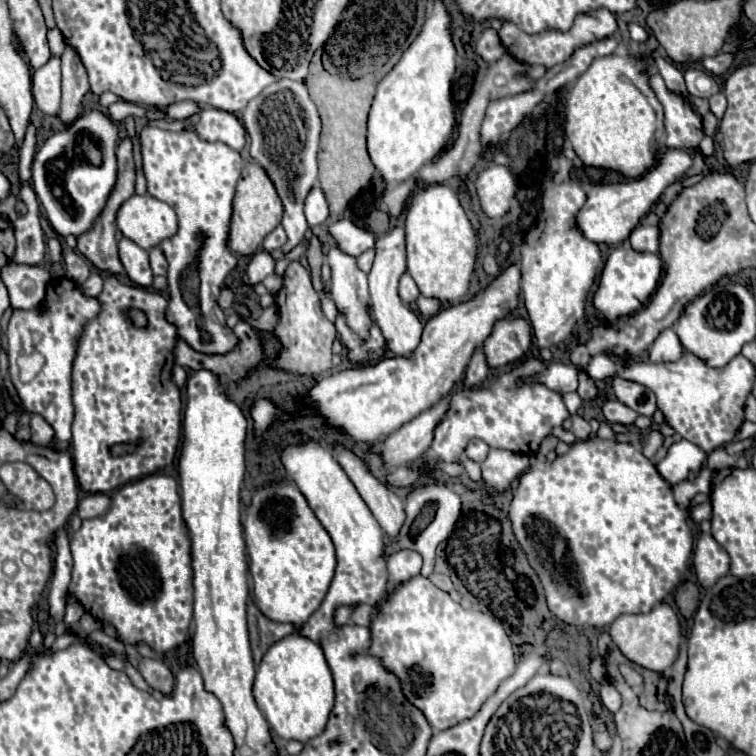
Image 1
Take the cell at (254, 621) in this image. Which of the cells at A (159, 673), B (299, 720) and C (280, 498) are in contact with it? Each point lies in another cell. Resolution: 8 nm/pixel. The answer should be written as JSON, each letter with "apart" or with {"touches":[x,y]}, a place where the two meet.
{"A":"apart","B":{"touches":[274,643]},"C":{"touches":[272,619]}}

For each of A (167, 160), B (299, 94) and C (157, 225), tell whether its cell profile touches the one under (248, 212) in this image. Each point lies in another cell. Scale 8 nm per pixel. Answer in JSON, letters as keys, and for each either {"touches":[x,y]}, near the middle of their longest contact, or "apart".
{"A":{"touches":[232,212]},"B":{"touches":[273,185]},"C":"apart"}

